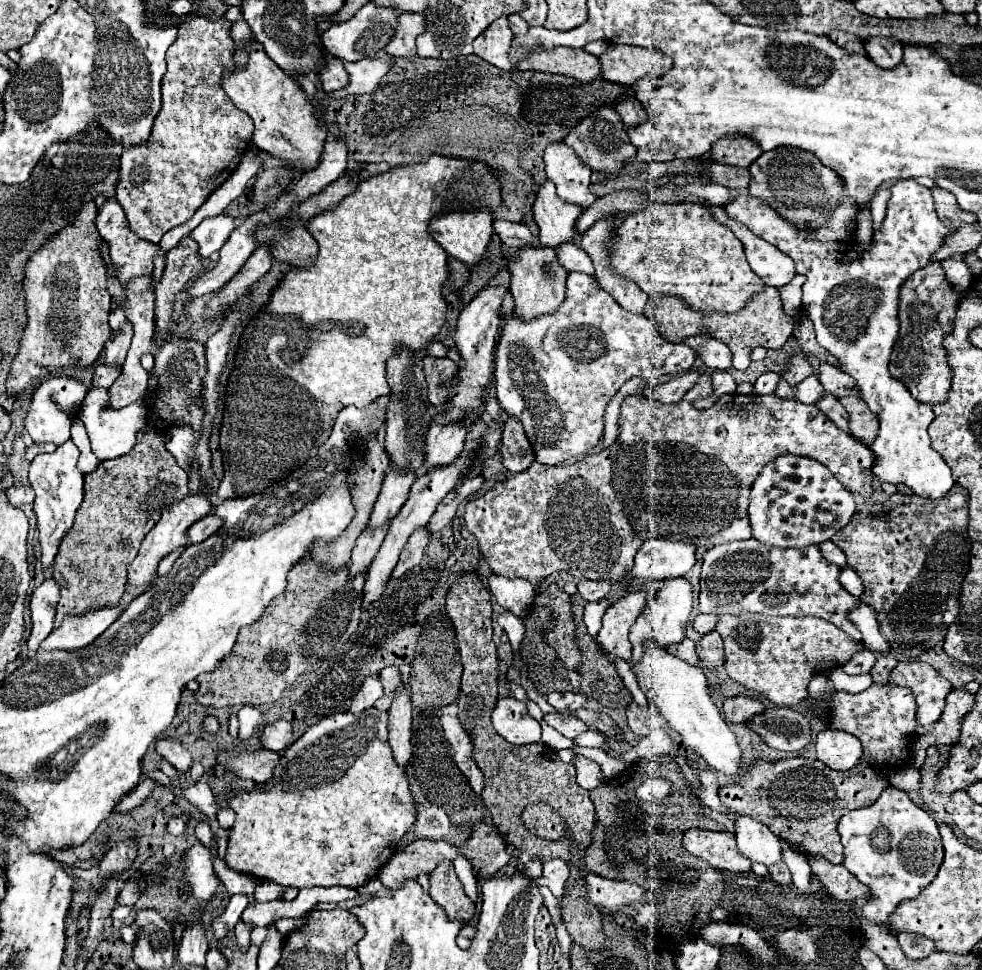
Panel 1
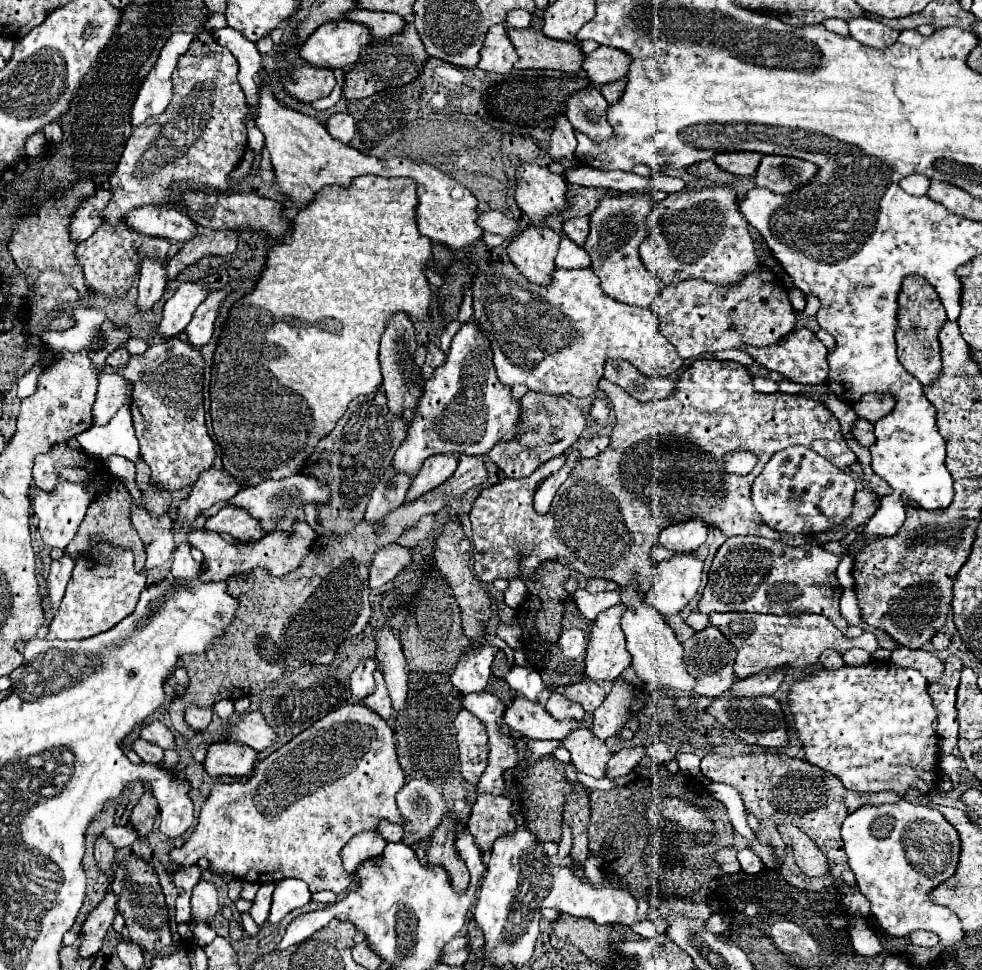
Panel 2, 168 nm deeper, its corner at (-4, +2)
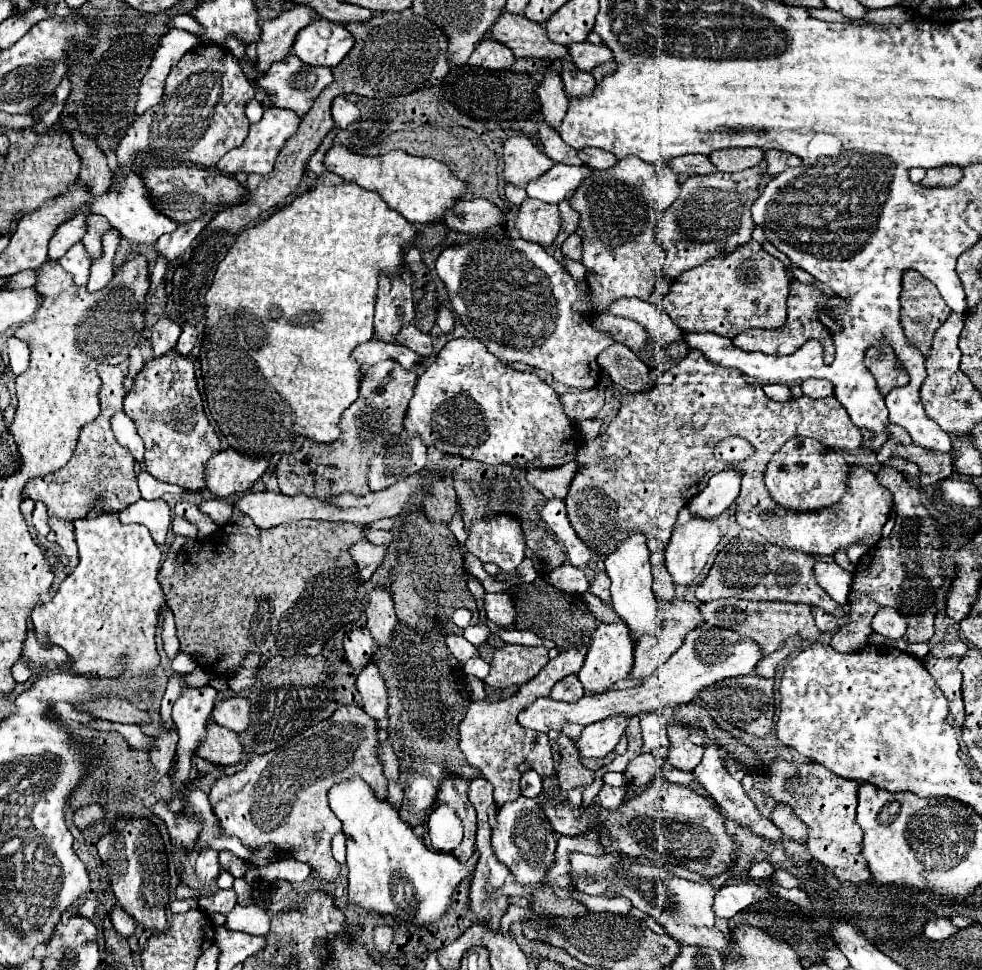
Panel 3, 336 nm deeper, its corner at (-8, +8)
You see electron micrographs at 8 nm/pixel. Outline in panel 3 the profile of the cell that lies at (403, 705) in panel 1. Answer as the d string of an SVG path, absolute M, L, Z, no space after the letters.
M378 586L370 592L370 600L366 606L366 626L372 634L372 638L380 646L388 646L392 640L392 632L396 626L396 614L394 614L394 602L390 596L390 590Z

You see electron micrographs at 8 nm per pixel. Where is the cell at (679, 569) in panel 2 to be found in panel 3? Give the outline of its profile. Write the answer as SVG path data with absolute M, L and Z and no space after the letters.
M690 518L686 524L676 526L666 548L666 562L674 584L688 586L698 580L720 538L718 524L708 518Z

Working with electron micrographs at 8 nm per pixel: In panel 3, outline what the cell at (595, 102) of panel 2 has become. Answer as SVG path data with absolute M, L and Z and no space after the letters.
M562 70L560 72L562 82L564 82L564 90L566 94L572 94L572 98L584 96L584 94L592 94L596 80L592 78L590 72L582 72L582 70Z

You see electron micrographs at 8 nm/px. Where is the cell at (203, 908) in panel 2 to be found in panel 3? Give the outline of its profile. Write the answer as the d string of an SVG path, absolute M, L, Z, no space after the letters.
M202 848L196 860L196 876L204 884L212 884L218 878L220 864L218 864L218 850L214 848Z

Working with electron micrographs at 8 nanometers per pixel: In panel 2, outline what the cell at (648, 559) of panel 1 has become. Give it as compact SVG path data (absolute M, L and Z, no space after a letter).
M688 520L684 524L668 526L660 532L658 544L662 544L672 554L676 552L696 552L706 542L708 526L702 520Z

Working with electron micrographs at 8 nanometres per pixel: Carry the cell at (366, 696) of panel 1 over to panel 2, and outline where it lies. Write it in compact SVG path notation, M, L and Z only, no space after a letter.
M366 660L366 662L358 664L358 668L352 672L350 690L352 690L354 702L364 700L366 696L370 696L376 690L374 670L376 670L376 660Z

